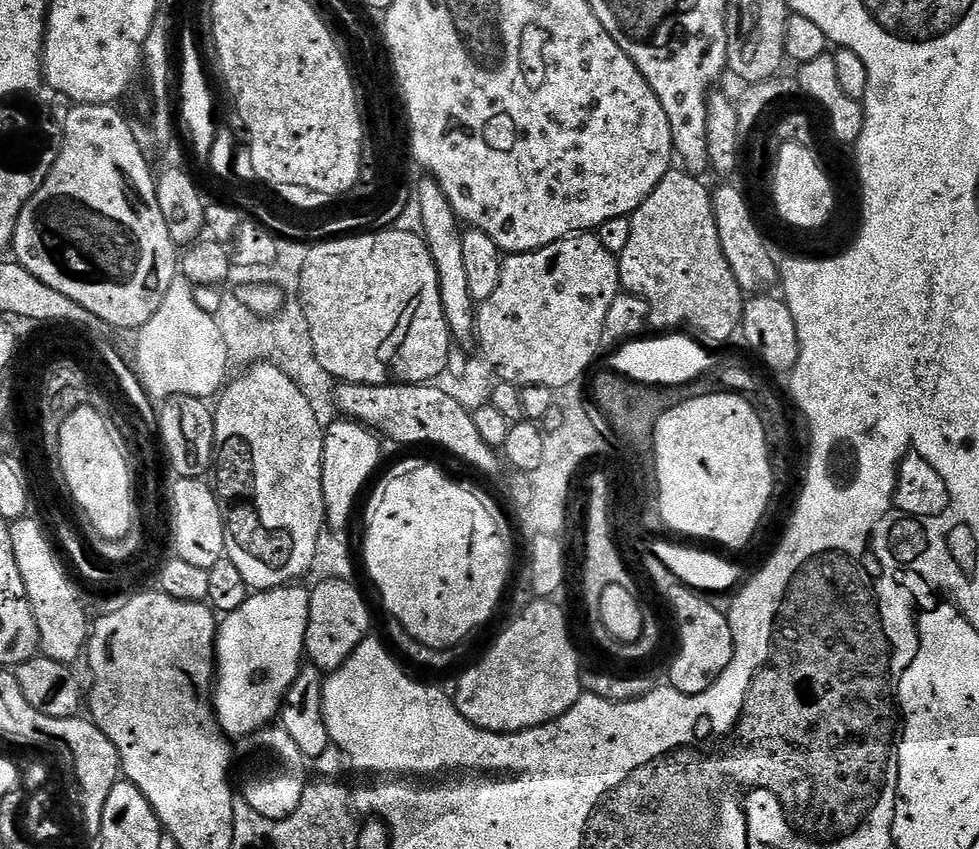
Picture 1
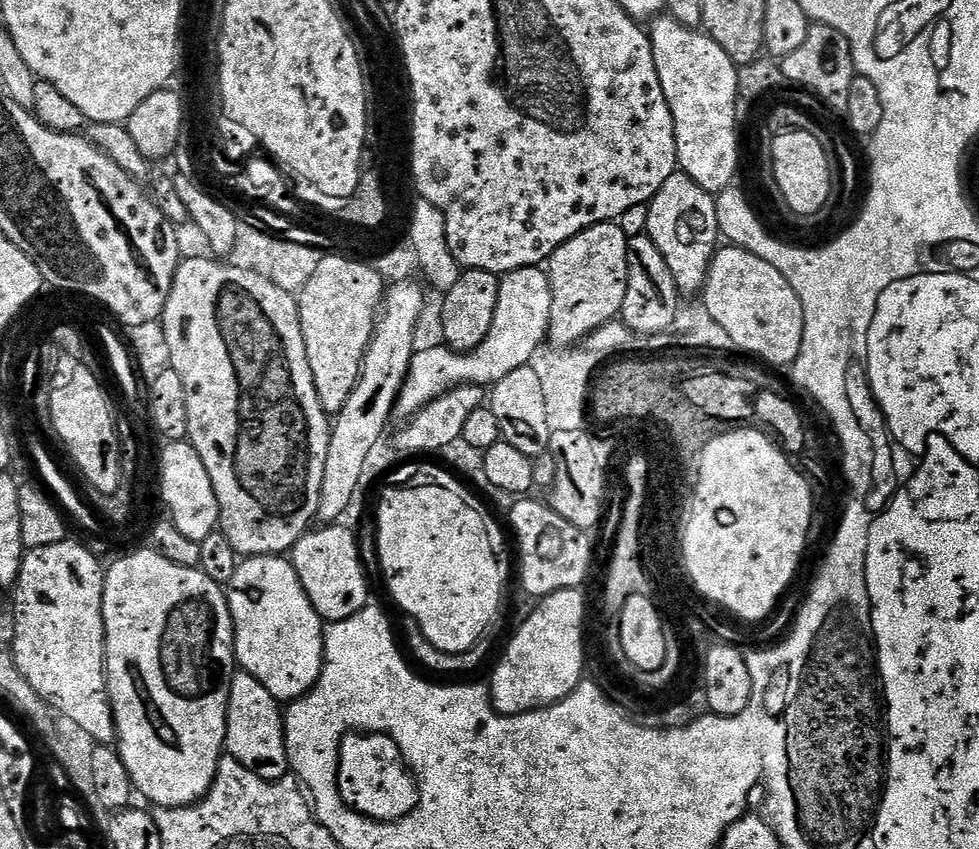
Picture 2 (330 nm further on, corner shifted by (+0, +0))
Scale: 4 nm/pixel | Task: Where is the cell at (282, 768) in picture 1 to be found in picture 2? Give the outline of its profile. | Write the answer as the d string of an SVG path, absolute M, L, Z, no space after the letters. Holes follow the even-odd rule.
M246 671L232 677L232 694L228 703L227 755L267 780L283 780L290 772L288 742L285 736L282 704L271 696L270 690Z

